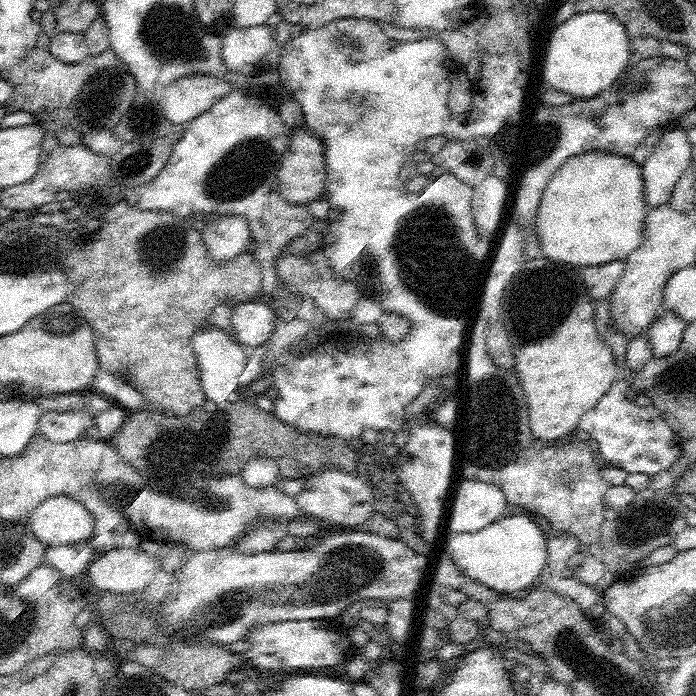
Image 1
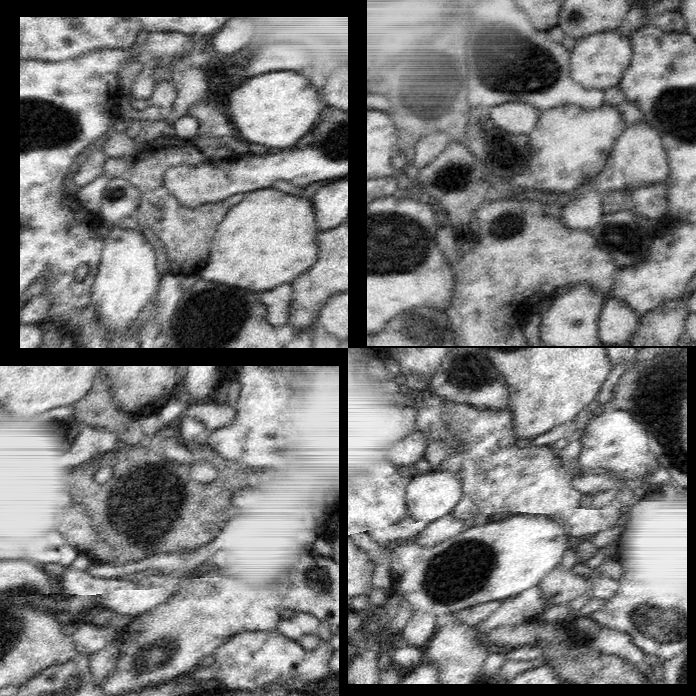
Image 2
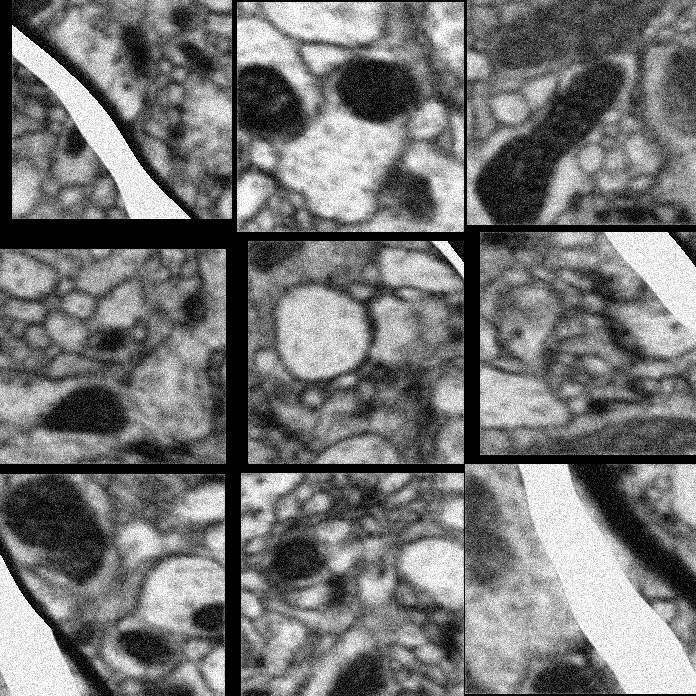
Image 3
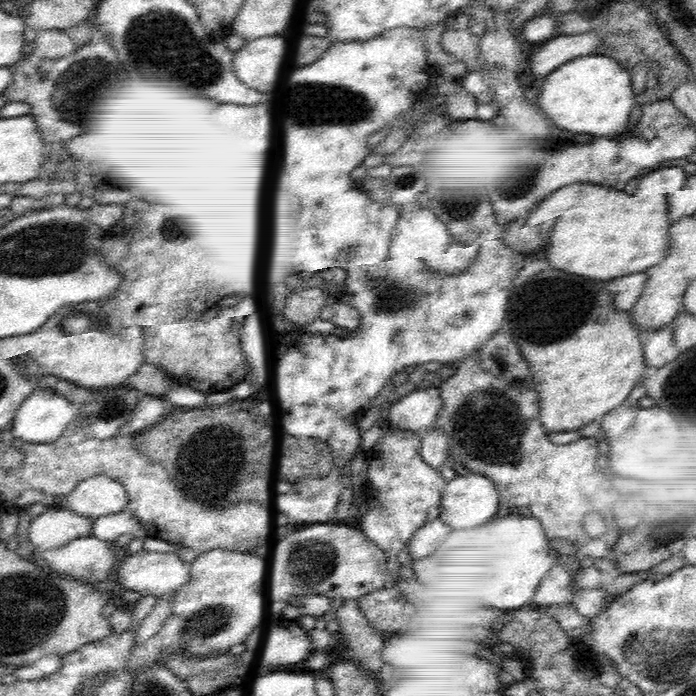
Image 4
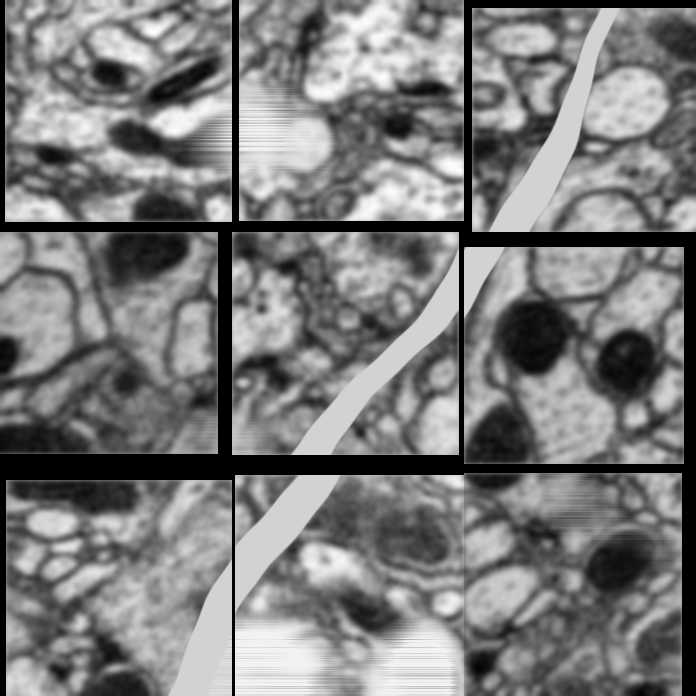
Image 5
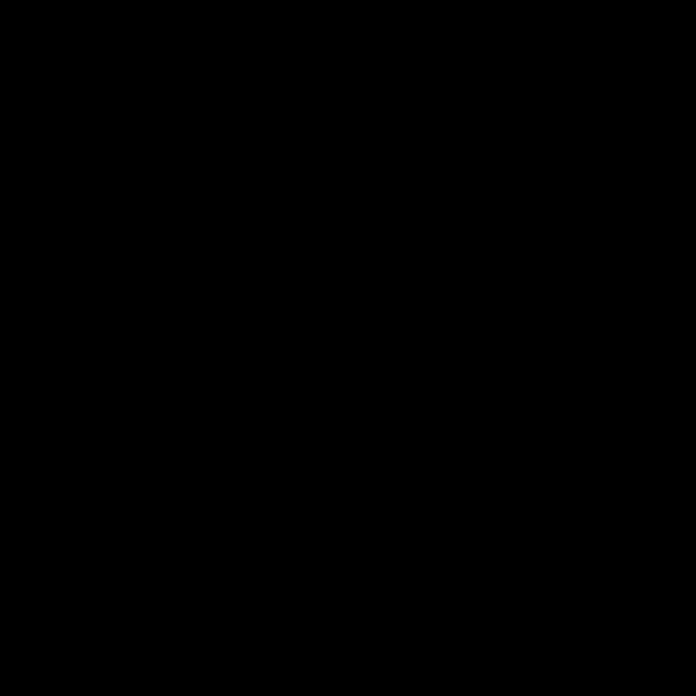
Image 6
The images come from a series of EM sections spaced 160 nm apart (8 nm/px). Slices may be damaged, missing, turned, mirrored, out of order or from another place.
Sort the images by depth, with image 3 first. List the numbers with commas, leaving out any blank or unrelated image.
3, 5, 1, 4, 2

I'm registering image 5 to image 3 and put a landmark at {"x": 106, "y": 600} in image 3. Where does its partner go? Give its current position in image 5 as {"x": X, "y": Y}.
{"x": 100, "y": 324}

